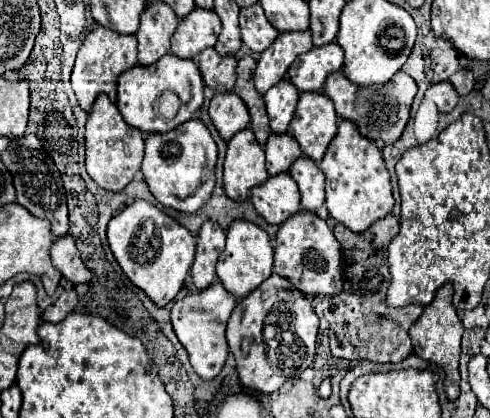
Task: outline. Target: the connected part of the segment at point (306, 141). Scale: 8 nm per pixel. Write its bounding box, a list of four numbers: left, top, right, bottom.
[289,92,337,162]

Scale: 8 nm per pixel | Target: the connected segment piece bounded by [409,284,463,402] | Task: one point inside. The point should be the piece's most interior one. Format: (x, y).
(436, 336)

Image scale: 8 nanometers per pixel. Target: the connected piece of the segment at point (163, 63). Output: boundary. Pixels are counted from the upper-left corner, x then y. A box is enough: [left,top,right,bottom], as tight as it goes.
[117,54,205,134]

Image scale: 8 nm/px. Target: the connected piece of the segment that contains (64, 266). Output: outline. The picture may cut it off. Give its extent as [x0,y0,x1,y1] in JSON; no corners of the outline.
[51,234,91,284]

